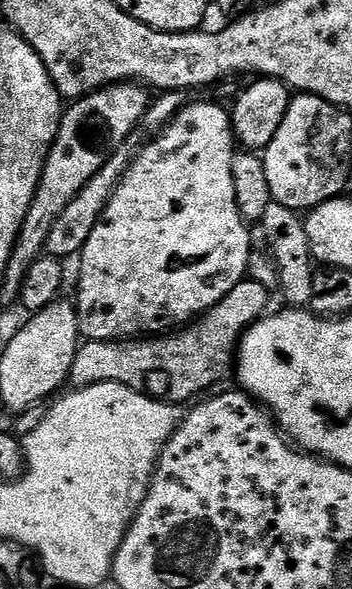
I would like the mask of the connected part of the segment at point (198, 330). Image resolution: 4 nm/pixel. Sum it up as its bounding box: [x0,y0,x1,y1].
[70,279,268,406]

